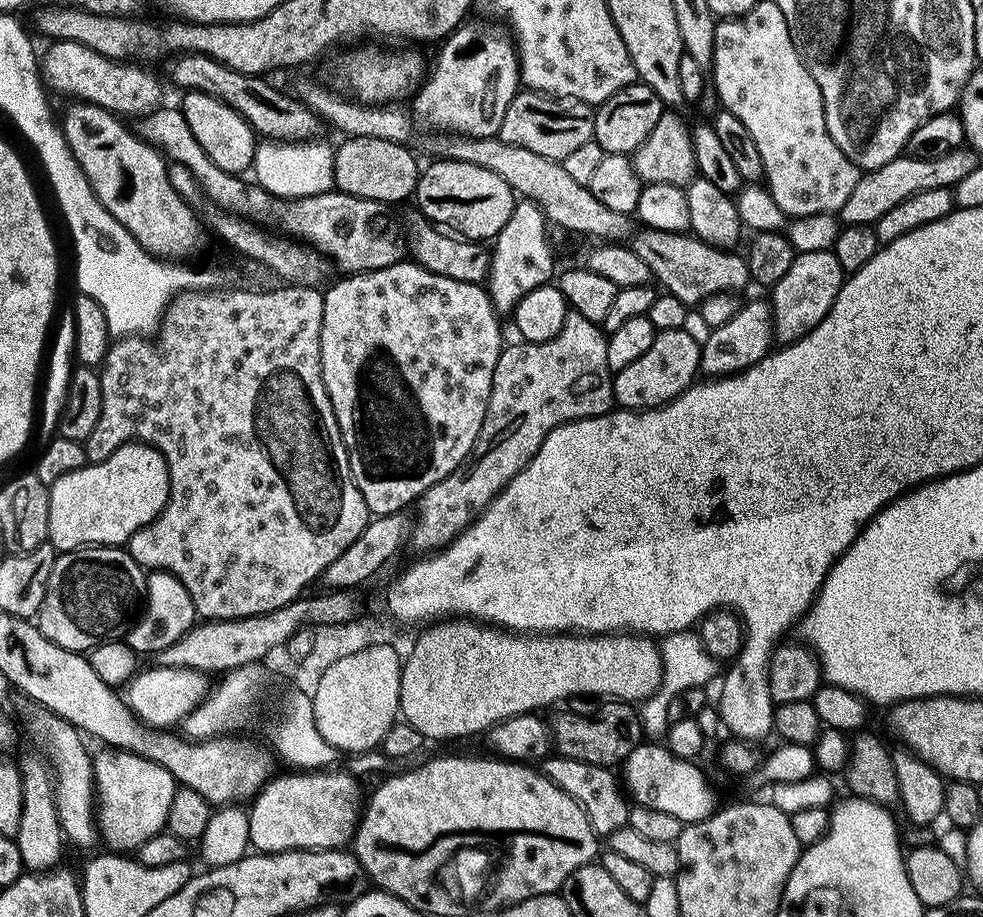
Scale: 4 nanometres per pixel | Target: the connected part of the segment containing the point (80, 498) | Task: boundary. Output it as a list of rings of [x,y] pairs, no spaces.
[[[139,443],[124,444],[106,462],[85,464],[70,474],[62,474],[48,488],[48,540],[57,553],[74,552],[89,546],[124,546],[140,528],[152,523],[166,506],[170,474],[160,453]]]

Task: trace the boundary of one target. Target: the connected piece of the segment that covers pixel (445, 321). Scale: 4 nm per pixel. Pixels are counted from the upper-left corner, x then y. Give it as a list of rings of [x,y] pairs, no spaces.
[[[401,262],[373,272],[348,274],[340,278],[332,289],[324,292],[320,373],[348,451],[352,477],[356,479],[358,490],[373,517],[404,512],[407,504],[412,504],[415,500],[417,503],[424,492],[430,490],[430,486],[442,482],[442,478],[450,475],[472,452],[474,442],[478,438],[478,430],[482,430],[482,422],[486,418],[486,406],[490,402],[490,390],[494,382],[494,366],[498,366],[498,358],[506,344],[503,334],[500,333],[500,320],[496,317],[496,312],[497,305],[489,298],[487,287],[434,274],[415,262]]]

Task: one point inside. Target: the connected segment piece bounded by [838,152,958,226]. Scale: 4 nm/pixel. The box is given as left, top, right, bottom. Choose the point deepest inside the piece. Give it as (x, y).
(876, 193)

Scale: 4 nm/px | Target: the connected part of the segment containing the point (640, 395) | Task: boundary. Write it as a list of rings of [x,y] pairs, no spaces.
[[[675,328],[665,332],[657,332],[654,343],[626,370],[615,373],[612,378],[612,398],[621,409],[630,412],[647,412],[650,408],[662,408],[674,398],[678,398],[684,391],[691,388],[700,372],[700,345],[699,339],[688,333],[684,328]]]

